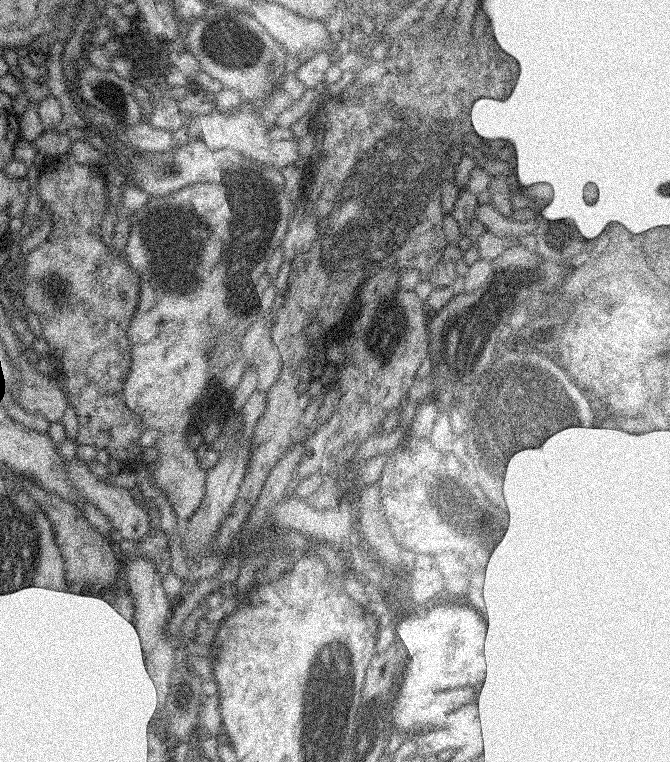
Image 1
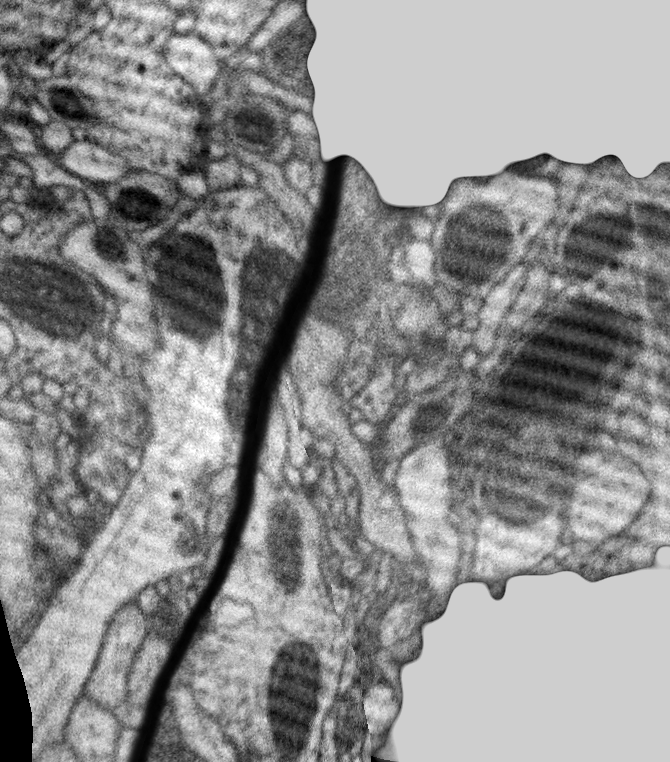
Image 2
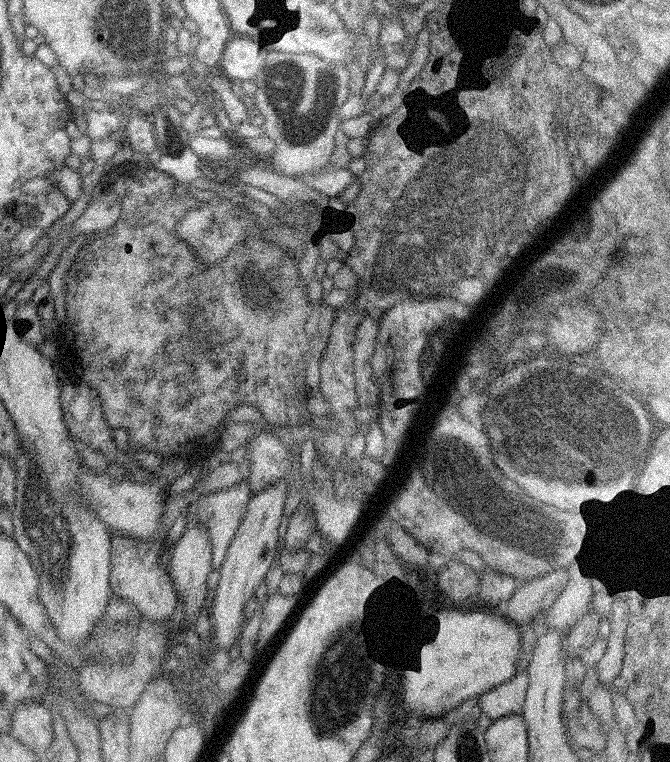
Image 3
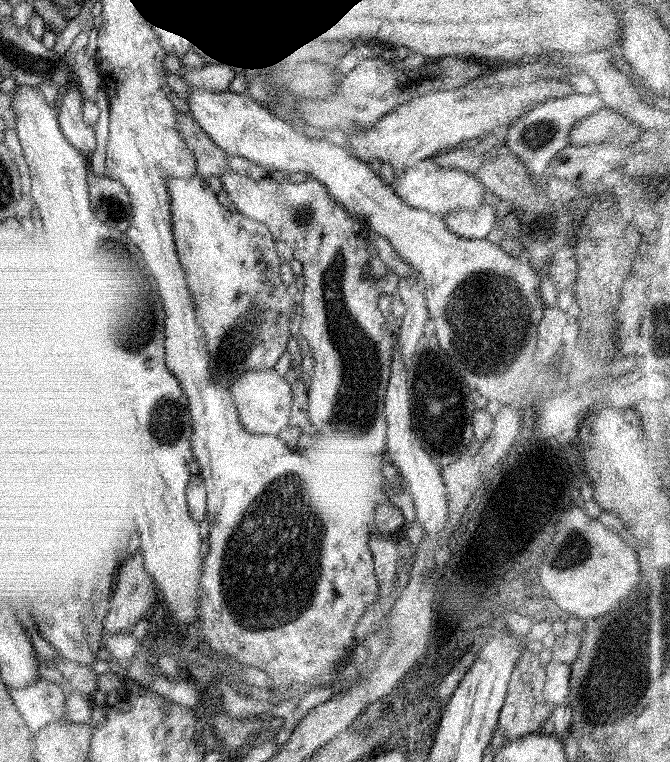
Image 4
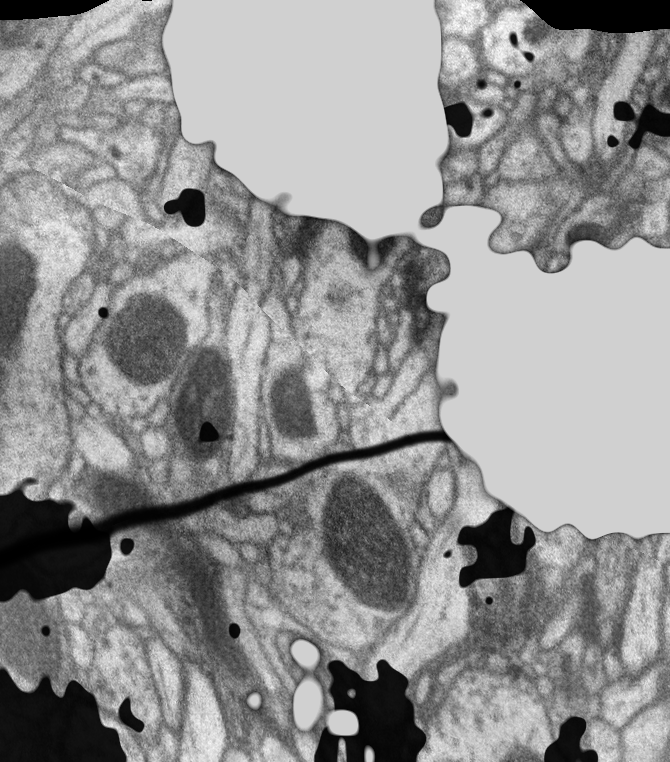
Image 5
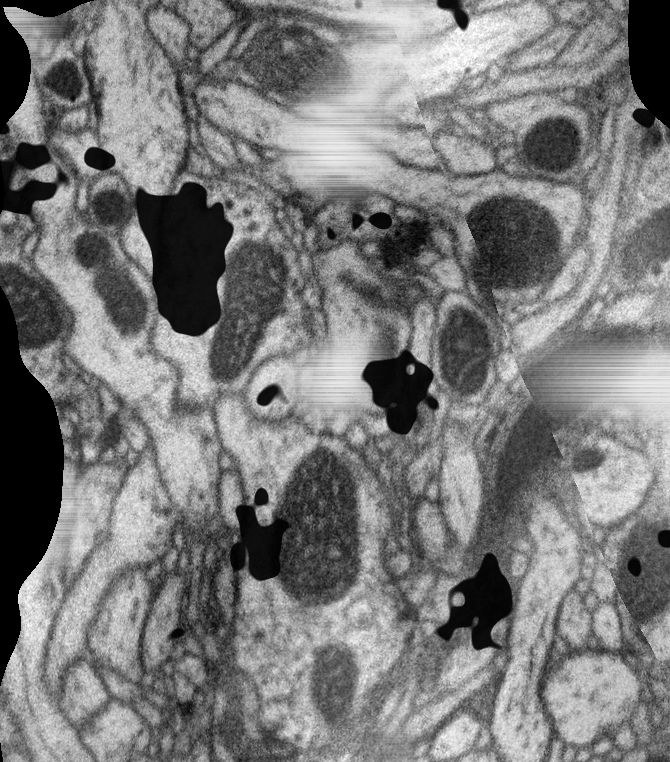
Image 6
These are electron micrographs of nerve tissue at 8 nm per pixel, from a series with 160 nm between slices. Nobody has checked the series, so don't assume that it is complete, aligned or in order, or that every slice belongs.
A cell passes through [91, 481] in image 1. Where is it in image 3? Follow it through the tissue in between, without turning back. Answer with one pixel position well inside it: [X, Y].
[225, 511]

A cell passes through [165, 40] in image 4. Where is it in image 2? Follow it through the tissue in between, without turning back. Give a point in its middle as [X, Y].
[191, 56]

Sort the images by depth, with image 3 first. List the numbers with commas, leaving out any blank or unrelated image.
3, 1, 2, 6, 4, 5

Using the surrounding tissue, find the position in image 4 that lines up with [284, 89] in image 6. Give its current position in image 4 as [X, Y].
[298, 113]

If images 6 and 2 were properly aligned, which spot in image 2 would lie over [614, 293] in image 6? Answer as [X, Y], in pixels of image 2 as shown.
[571, 282]

